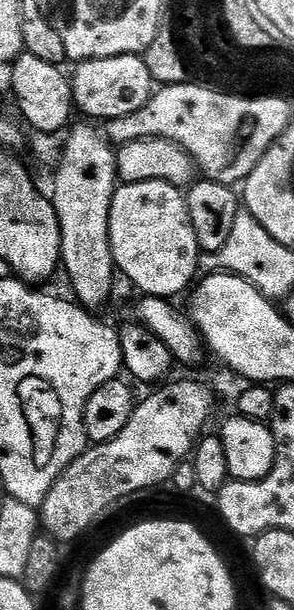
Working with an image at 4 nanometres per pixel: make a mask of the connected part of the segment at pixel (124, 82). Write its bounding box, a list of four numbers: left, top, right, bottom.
[70,55,153,121]

